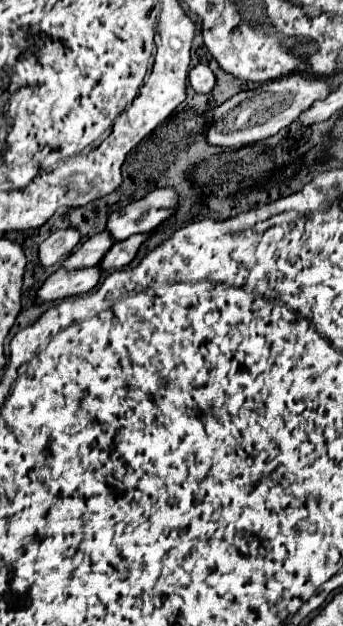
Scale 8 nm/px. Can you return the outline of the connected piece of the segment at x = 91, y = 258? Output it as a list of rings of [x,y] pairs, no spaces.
[[[108,233],[92,235],[84,243],[80,243],[78,249],[70,253],[70,257],[62,261],[60,269],[84,269],[86,265],[94,265],[110,247],[112,247],[112,239]]]

